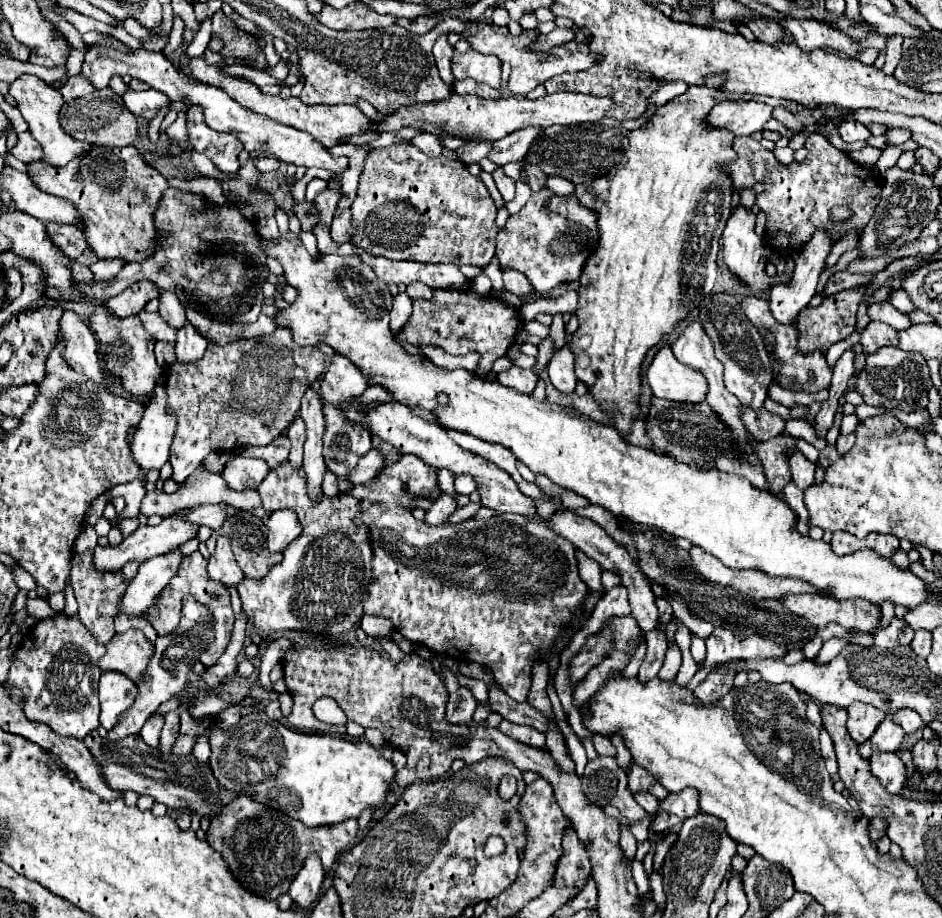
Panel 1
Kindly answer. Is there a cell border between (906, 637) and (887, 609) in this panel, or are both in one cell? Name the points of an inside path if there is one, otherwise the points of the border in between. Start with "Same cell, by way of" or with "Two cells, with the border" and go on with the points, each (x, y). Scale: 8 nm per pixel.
Two cells, with the border (873, 635), (877, 634), (878, 630), (884, 630), (884, 628), (887, 628), (890, 625), (890, 622), (895, 617)

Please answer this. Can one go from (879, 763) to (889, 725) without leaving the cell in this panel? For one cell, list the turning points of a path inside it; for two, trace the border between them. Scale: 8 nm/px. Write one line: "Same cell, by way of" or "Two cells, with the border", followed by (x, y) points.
Two cells, with the border (868, 760), (872, 757), (872, 754), (875, 753), (887, 751), (889, 753), (892, 753), (900, 751)

